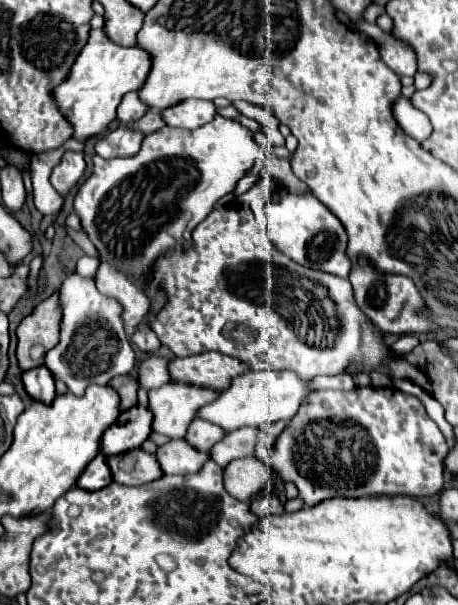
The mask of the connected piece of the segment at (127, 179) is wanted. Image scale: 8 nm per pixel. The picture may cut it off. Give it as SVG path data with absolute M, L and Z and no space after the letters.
M215 115L211 123L201 125L193 131L175 127L163 127L143 139L141 151L127 159L103 159L93 157L93 173L79 187L75 195L75 211L87 237L97 247L103 261L121 267L123 273L143 277L151 263L163 255L169 247L189 245L191 231L197 223L213 211L213 205L227 193L233 191L235 183L255 165L259 157L259 145L253 139L253 131L243 127L235 119Z

